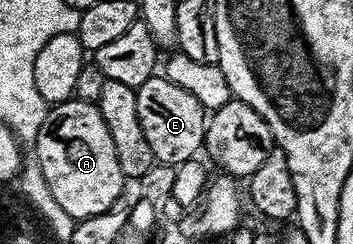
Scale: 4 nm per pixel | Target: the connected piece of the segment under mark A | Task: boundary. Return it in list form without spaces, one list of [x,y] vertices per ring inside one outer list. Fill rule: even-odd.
[[[73,96],[67,102],[55,103],[49,109],[46,120],[42,120],[42,128],[38,128],[34,149],[35,165],[40,167],[50,192],[54,192],[54,200],[58,200],[58,204],[62,204],[62,208],[66,208],[74,220],[104,214],[119,203],[116,201],[124,190],[126,179],[118,164],[118,152],[114,152],[114,140],[110,140],[110,128],[106,128],[106,120],[102,120],[102,112],[95,102],[84,102]]]

